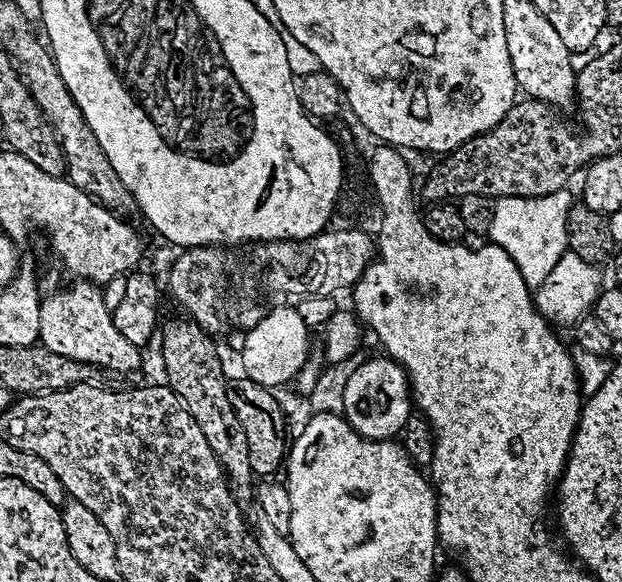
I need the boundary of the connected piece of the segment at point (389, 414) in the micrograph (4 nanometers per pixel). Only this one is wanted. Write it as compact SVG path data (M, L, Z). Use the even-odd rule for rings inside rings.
M390 356L383 358L371 358L368 362L363 362L347 378L347 383L343 386L343 407L341 413L346 418L356 432L363 438L368 438L374 442L386 442L402 435L403 425L409 420L413 412L413 395L411 384L407 380L407 371Z

